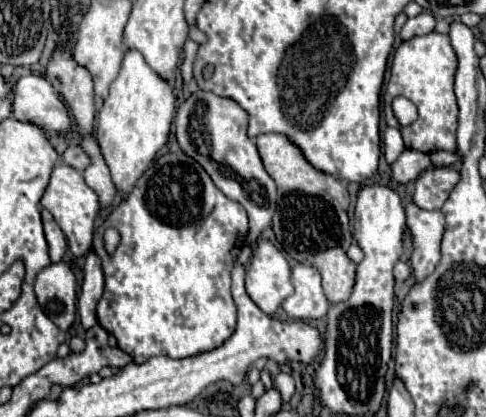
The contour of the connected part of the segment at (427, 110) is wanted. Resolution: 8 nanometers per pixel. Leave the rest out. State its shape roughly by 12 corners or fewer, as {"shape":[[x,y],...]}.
{"shape":[[437,31],[403,41],[383,95],[385,121],[415,151],[457,151],[457,57]]}

